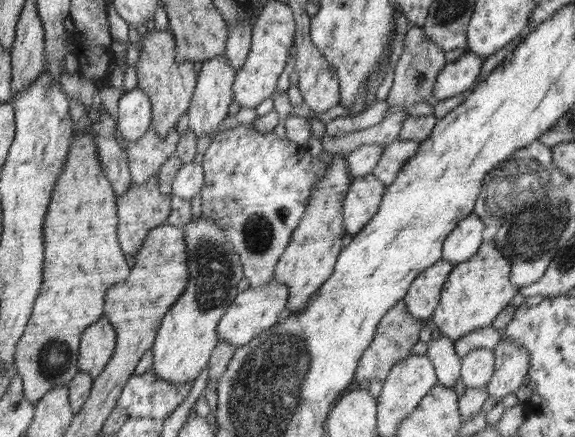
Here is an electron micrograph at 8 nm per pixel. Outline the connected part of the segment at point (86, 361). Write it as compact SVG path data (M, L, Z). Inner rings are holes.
M106 317L83 330L78 353L78 366L95 379L107 365L116 346L116 331Z

